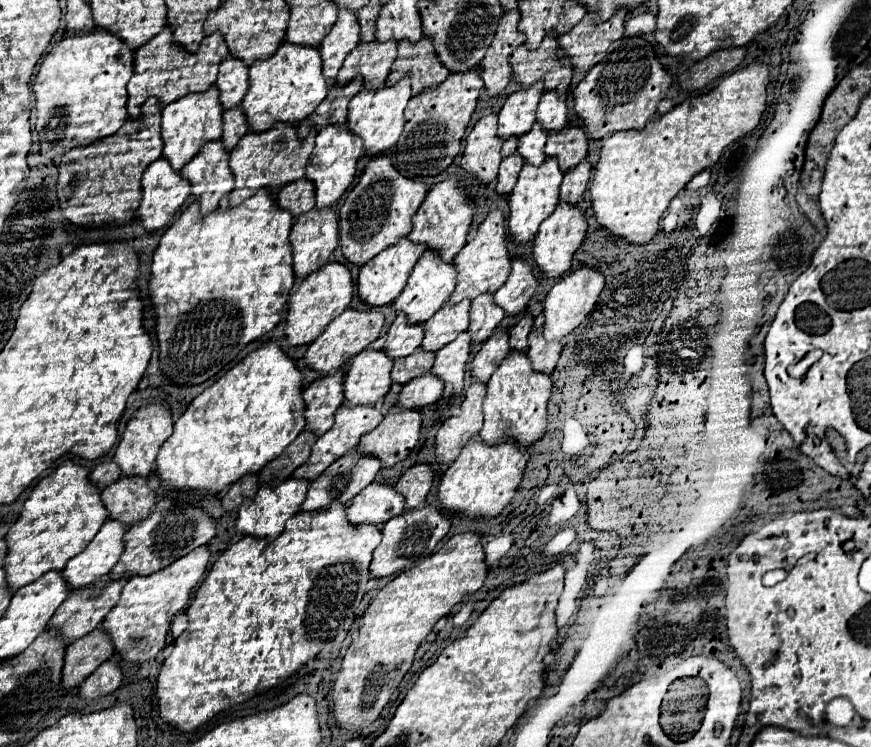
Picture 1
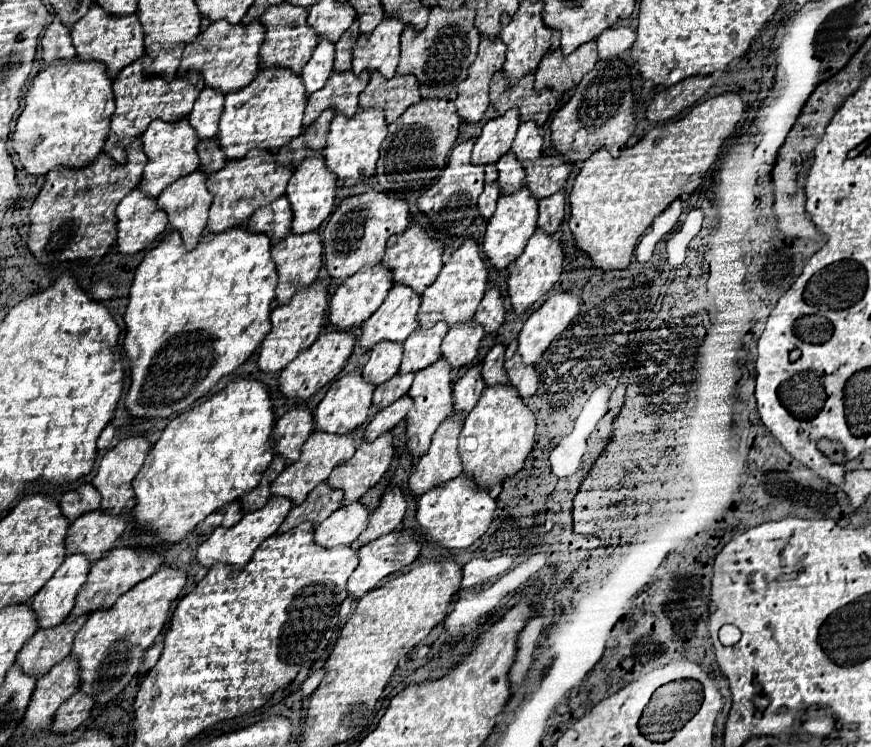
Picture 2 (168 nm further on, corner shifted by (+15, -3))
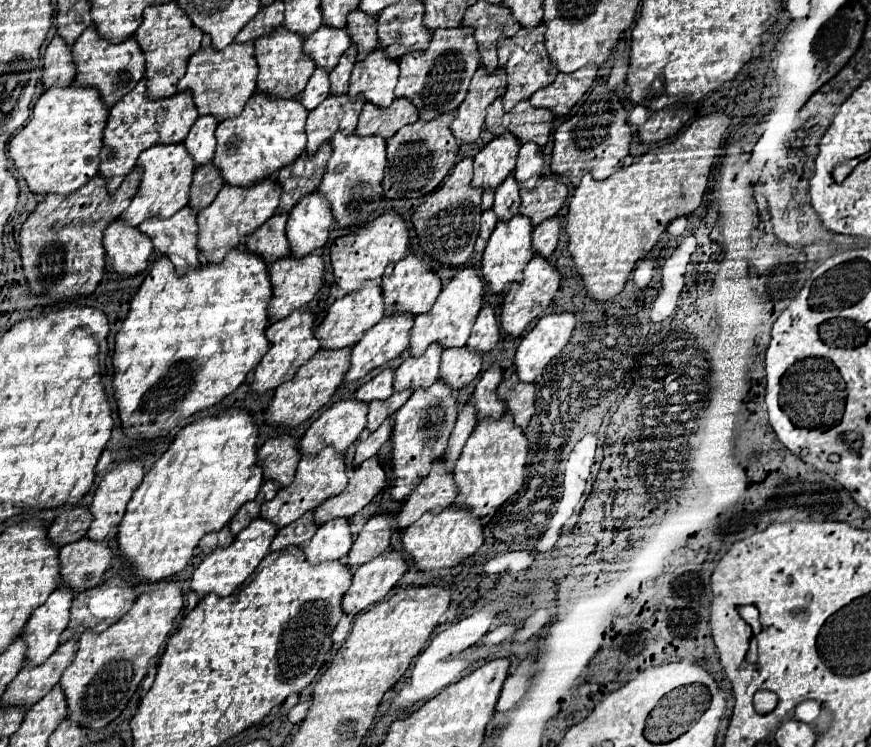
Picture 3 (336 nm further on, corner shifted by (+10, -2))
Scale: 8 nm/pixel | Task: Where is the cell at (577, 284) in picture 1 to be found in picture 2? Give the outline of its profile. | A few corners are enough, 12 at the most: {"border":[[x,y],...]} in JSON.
{"border":[[555,293],[525,321],[525,365],[559,339],[579,313],[579,297]]}

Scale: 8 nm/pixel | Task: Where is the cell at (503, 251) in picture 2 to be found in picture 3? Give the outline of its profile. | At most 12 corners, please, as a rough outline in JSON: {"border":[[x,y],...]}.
{"border":[[530,218],[498,220],[482,276],[492,292],[520,280],[532,258]]}

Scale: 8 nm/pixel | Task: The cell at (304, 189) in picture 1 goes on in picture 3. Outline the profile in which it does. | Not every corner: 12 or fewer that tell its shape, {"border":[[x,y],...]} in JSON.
{"border":[[288,212],[274,214],[246,238],[266,264],[288,256]]}

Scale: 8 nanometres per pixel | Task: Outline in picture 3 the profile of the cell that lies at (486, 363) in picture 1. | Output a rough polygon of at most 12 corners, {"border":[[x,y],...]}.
{"border":[[472,402],[458,412],[444,454],[448,470],[462,452],[478,424]]}

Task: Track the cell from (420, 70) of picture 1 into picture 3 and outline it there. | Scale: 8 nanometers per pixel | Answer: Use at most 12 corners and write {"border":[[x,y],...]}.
{"border":[[394,98],[388,108],[366,102],[356,134],[390,138],[418,120],[408,98]]}

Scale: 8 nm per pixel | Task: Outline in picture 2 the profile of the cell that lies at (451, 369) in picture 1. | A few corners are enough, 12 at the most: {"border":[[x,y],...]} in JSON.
{"border":[[441,357],[415,373],[407,449],[423,457],[453,415],[451,367]]}

